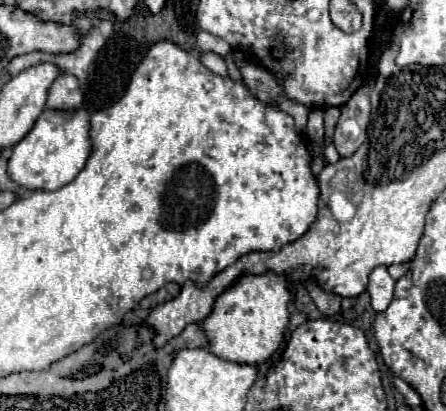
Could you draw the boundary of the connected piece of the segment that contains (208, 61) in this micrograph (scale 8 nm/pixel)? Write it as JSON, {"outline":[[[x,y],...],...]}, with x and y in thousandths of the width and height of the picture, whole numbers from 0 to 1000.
{"outline":[[[448,127],[448,151],[453,151],[466,170],[484,175],[489,185],[507,185],[507,180],[511,180],[511,175],[507,175],[507,156],[502,156],[502,141],[498,141],[498,136],[484,136],[480,127]]]}

